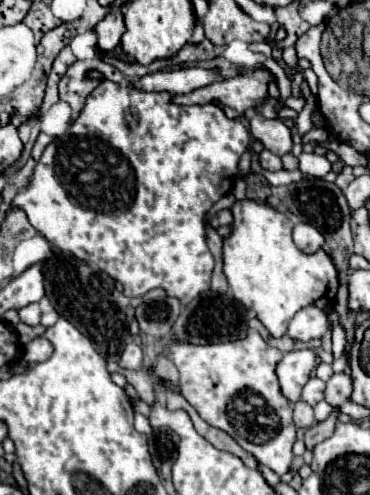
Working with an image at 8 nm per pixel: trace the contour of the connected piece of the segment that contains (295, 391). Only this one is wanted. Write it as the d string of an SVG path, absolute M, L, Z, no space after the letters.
M293 350L287 352L275 368L281 392L287 400L297 402L301 398L301 390L315 368L315 352L313 350Z

